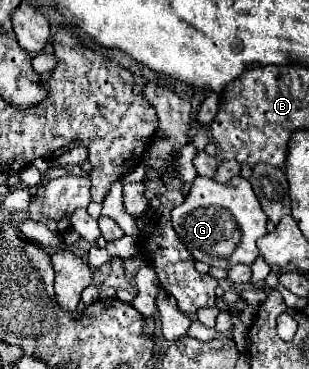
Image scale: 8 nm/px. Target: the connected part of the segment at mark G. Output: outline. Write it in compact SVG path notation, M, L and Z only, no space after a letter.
M195 177L185 203L173 209L171 217L173 229L177 231L181 243L197 261L203 261L211 267L227 269L239 263L251 265L259 257L255 241L267 233L267 219L257 203L251 183L243 177L223 185L209 177Z

